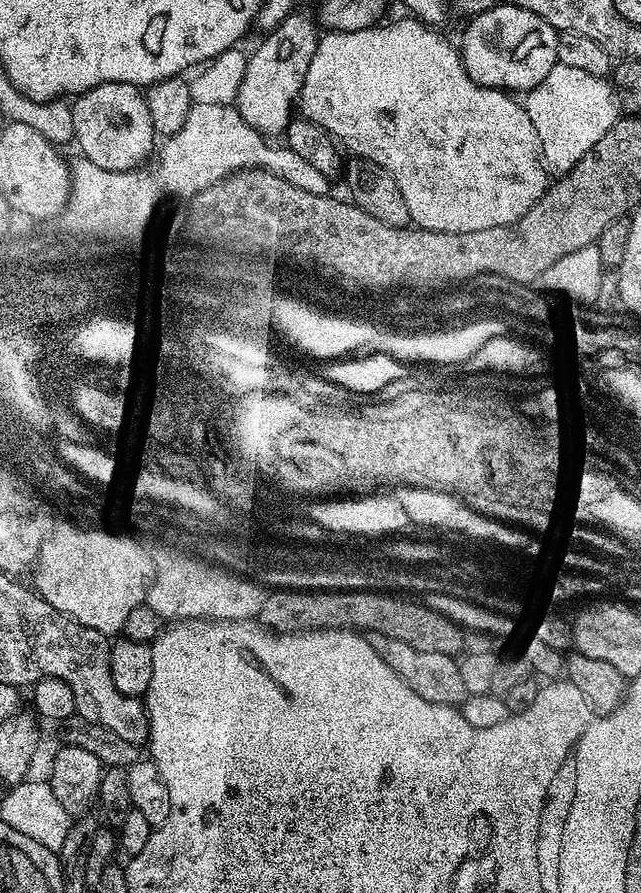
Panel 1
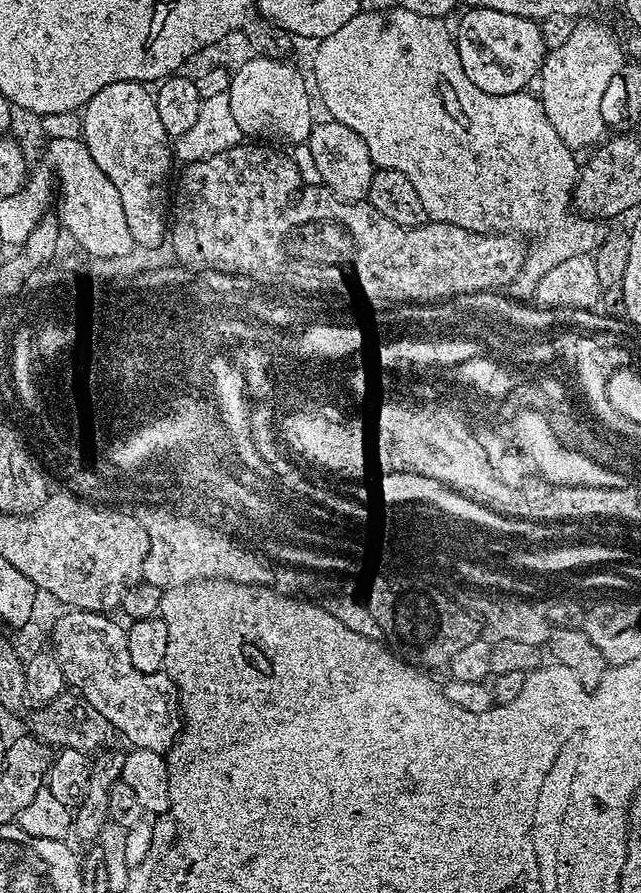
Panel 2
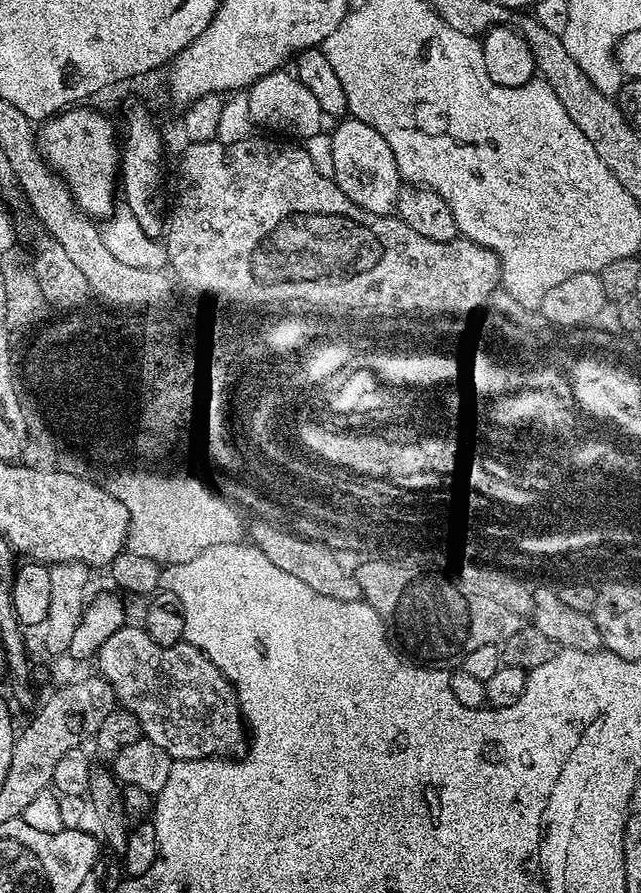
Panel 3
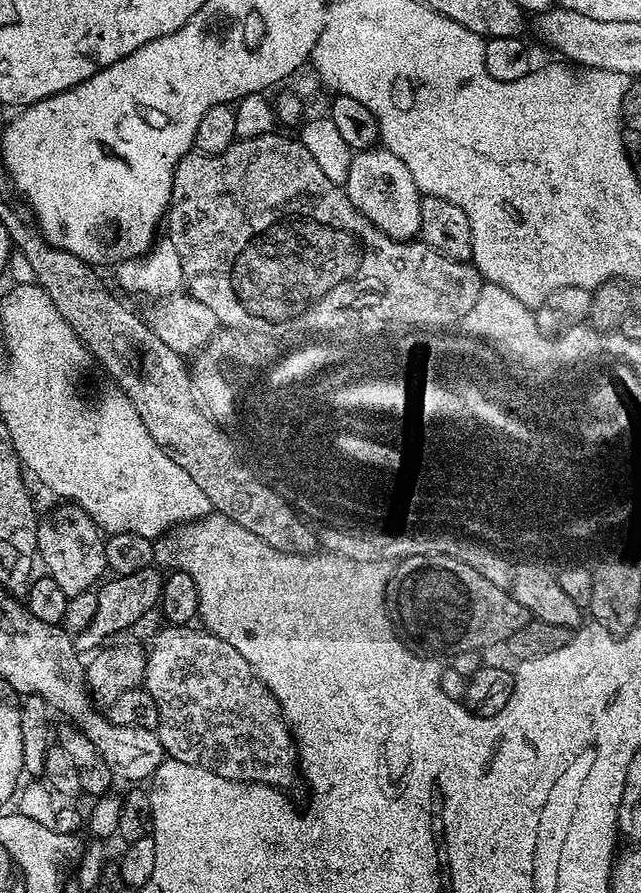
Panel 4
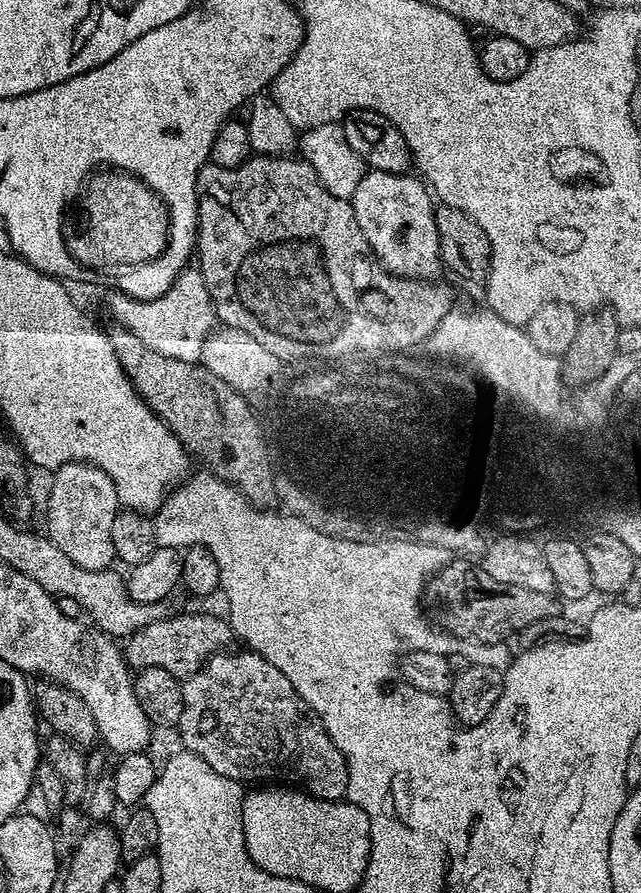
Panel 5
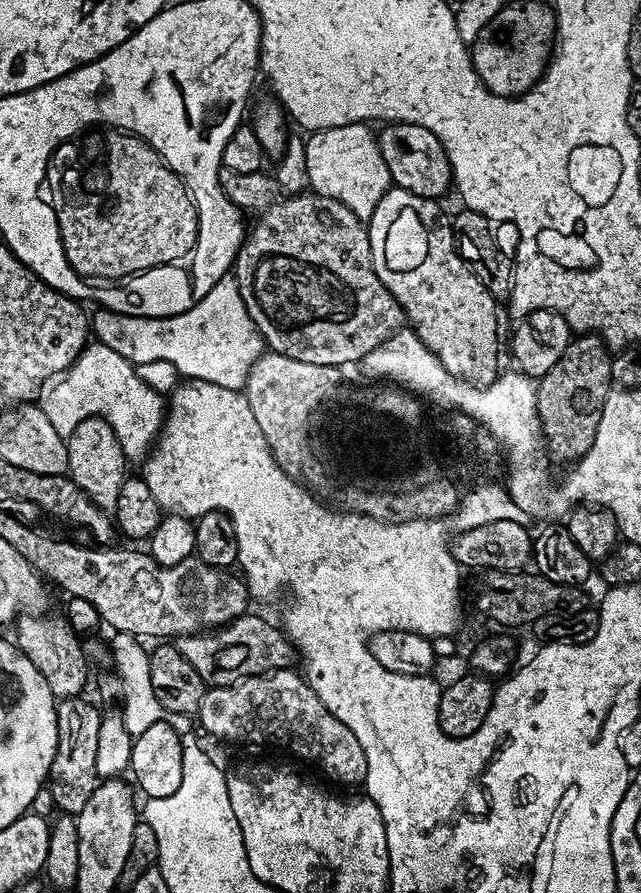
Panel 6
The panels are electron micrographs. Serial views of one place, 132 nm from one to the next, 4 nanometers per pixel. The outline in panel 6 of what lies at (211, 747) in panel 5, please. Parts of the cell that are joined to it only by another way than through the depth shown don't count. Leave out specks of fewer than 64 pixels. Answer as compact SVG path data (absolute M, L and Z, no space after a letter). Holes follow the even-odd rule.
M280 668L277 672L267 672L261 676L248 676L237 684L230 685L229 688L209 687L200 703L198 719L200 719L201 726L210 735L217 736L220 740L237 740L240 744L269 744L272 748L285 748L286 751L293 752L298 759L309 760L314 767L321 768L330 779L337 780L340 784L356 784L356 786L360 786L363 785L366 778L366 754L362 754L362 746L358 743L358 738L354 738L353 732L347 726L342 726L342 722L338 722L338 718L334 718L334 714L330 714L330 710L326 710L326 706L322 706L322 698L318 698L318 694L314 694L314 690L308 685L308 681L304 679L303 675L292 668Z

